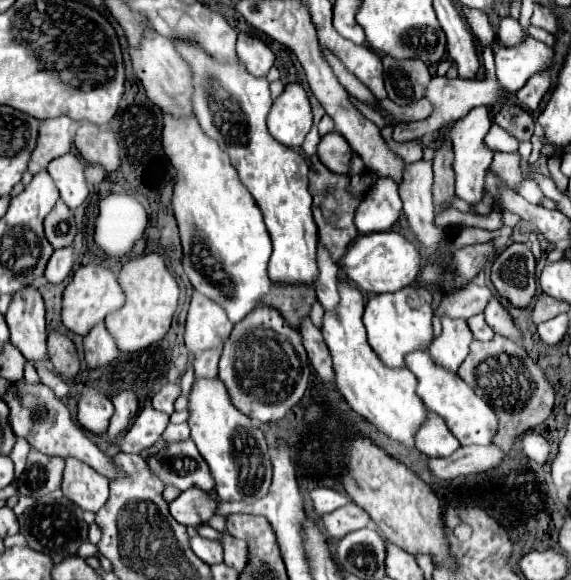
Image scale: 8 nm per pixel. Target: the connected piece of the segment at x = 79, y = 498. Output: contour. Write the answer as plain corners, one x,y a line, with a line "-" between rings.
66,458
62,492
82,510
98,512
108,502
108,478
84,462

